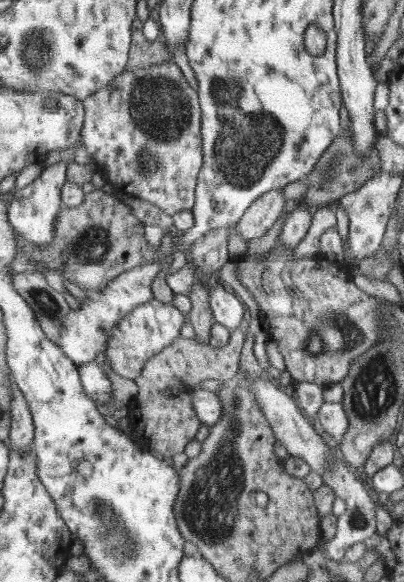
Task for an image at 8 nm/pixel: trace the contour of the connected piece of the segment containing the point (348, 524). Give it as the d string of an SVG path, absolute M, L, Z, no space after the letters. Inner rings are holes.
M335 456L333 459L335 462L333 462L331 470L324 475L324 483L333 489L335 495L346 501L346 511L337 517L337 530L334 538L330 540L321 539L319 546L325 549L331 559L341 562L351 545L355 545L359 541L363 542L377 532L377 521L375 521L375 505L377 503L373 502L369 491L367 491L368 482L355 477L355 474L349 471L345 461L337 460Z

